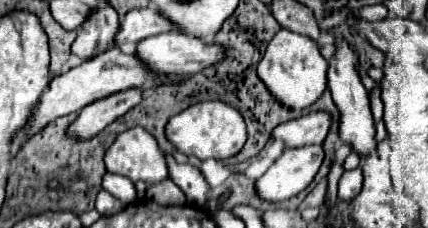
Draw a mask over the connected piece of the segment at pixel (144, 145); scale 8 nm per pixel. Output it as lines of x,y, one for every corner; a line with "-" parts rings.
141,127
123,131
115,139
105,153
105,165
109,173
125,175
133,183
145,181
149,187
169,177
165,155
159,151
155,137

